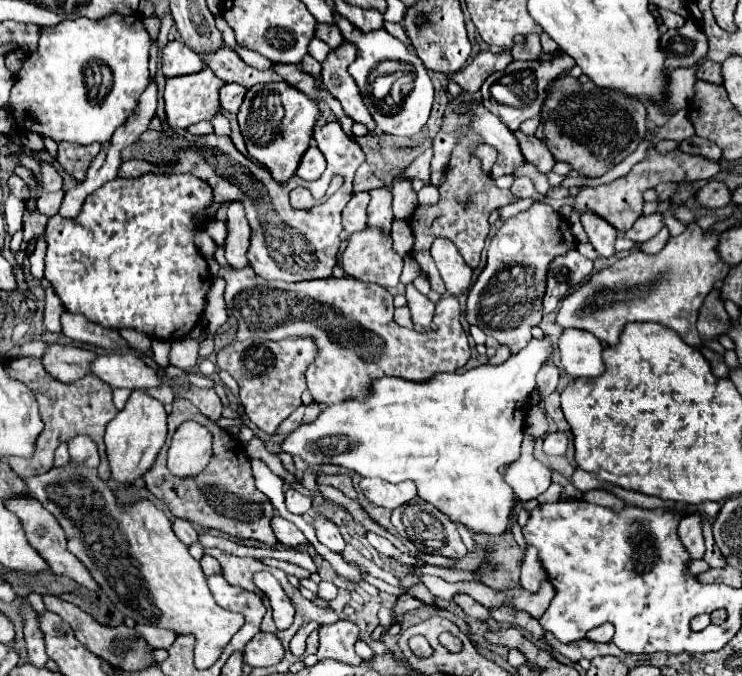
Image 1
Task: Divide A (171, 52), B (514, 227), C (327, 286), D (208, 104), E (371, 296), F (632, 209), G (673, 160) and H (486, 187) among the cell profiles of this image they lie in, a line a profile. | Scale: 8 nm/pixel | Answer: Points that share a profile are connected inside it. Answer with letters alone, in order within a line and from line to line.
A
B
C E
D
F G
H

